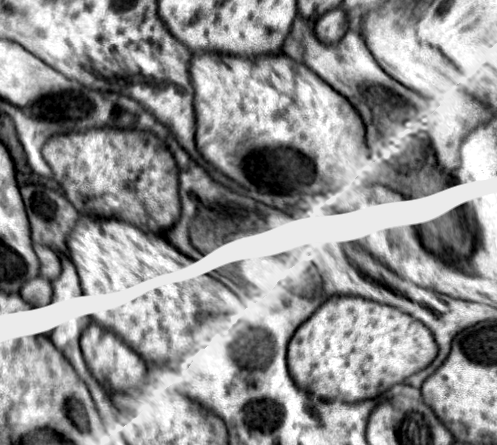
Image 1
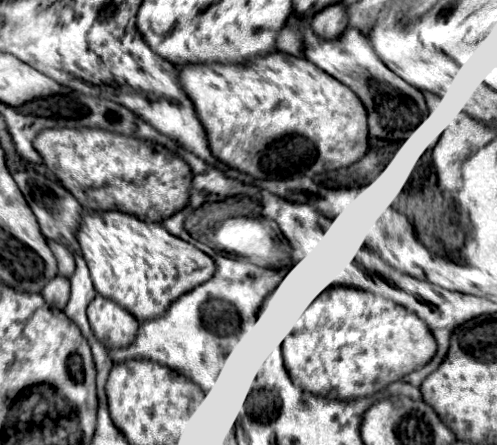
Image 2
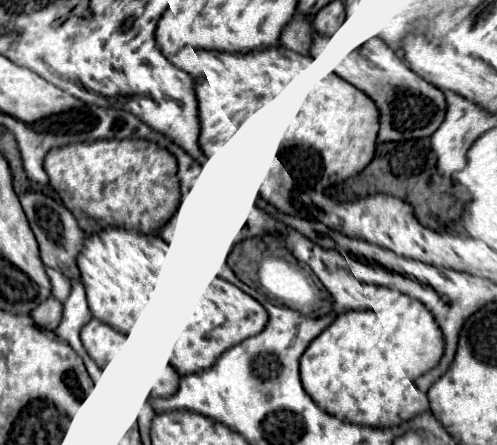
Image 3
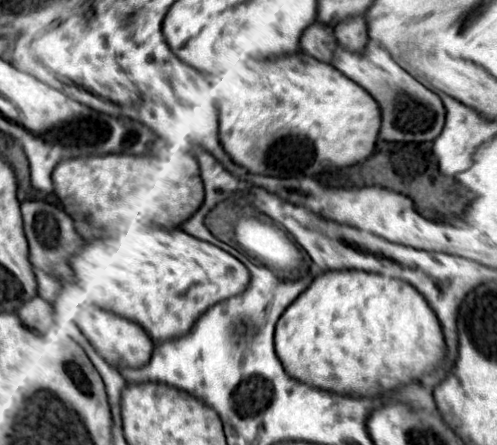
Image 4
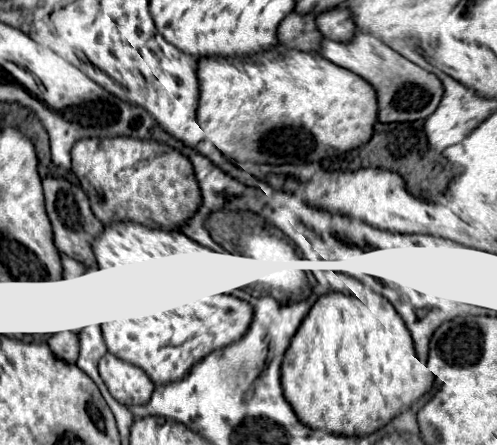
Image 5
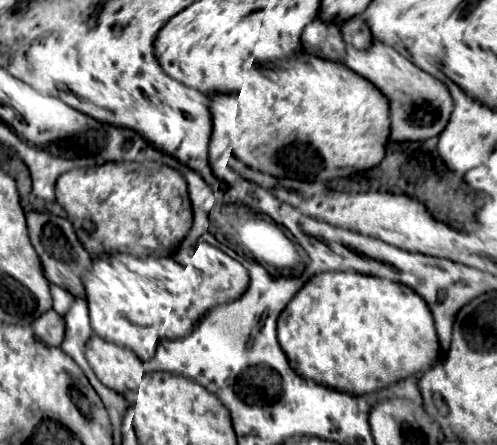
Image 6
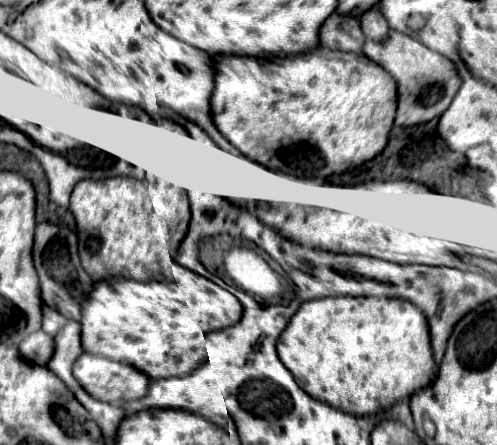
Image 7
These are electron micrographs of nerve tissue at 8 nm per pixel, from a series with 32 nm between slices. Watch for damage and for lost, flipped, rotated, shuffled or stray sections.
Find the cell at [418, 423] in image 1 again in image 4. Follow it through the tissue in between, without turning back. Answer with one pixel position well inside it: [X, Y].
[415, 441]

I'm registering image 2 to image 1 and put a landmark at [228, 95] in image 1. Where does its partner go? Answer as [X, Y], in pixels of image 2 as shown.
[227, 100]

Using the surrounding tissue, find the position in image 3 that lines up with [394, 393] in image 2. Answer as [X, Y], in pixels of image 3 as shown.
[419, 423]

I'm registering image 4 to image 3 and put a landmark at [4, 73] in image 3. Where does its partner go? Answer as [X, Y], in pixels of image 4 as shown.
[5, 76]

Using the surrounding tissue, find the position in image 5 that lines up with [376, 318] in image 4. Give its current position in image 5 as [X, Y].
[375, 351]

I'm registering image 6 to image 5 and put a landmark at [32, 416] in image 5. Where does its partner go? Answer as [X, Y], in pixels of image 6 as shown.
[8, 399]

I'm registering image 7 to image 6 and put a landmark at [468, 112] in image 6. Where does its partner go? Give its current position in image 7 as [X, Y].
[471, 89]

